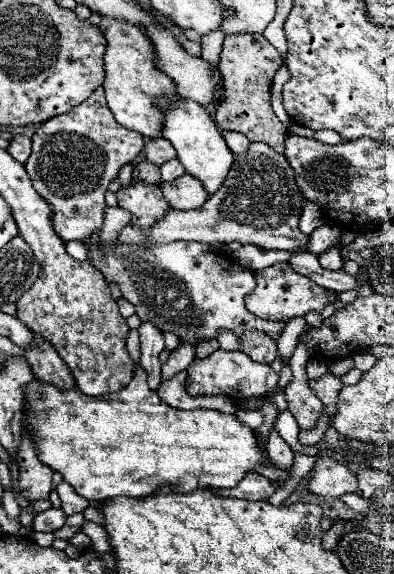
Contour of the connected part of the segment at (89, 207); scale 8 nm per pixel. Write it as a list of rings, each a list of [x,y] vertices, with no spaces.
[[[97,87],[89,99],[73,107],[69,113],[63,113],[45,121],[33,133],[33,151],[25,163],[25,169],[33,181],[35,191],[49,203],[53,213],[53,229],[63,241],[81,241],[81,239],[89,239],[97,235],[97,231],[103,227],[103,221],[105,221],[107,185],[113,179],[117,179],[123,165],[133,163],[133,159],[139,155],[141,149],[143,149],[141,133],[129,131],[115,121],[113,113],[107,107],[103,87]]]

